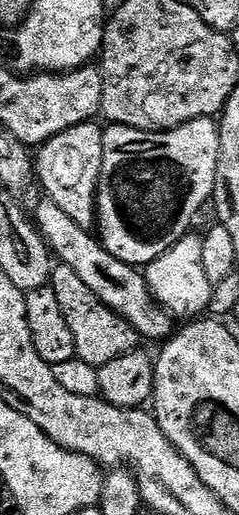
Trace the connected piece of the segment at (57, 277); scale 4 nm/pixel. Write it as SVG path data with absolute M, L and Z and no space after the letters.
M55 266L50 272L48 284L60 300L60 310L64 312L64 321L68 321L68 329L72 329L72 338L76 340L76 357L80 361L88 361L93 367L108 365L108 361L116 361L116 357L124 357L124 353L139 350L140 336L124 317L120 317L84 281L76 274L76 269Z

